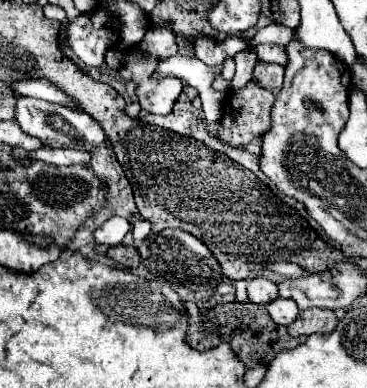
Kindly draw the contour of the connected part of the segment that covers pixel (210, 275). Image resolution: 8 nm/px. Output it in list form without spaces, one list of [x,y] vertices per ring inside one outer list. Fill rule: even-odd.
[[[164,229],[160,233],[150,233],[140,245],[138,245],[142,265],[156,275],[158,279],[178,285],[178,287],[188,287],[188,289],[208,289],[216,291],[218,283],[222,281],[222,267],[216,261],[216,257],[210,253],[210,249],[194,235],[184,233],[180,229]]]

